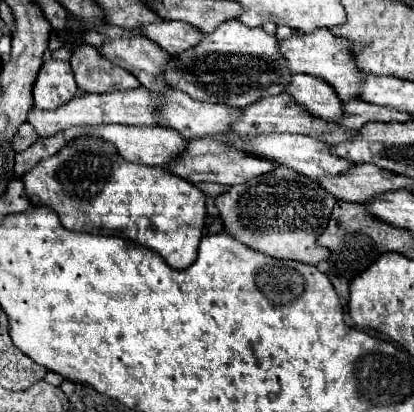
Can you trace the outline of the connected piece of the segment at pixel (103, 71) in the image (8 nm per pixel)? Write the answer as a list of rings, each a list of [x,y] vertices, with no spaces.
[[[80,45],[70,59],[78,89],[84,93],[112,93],[138,89],[140,81],[126,69],[112,65],[92,45]]]

